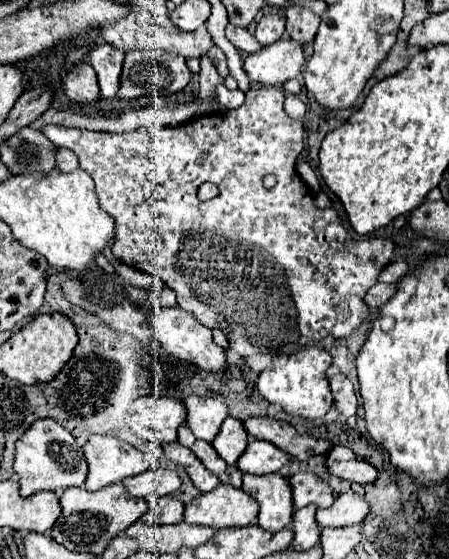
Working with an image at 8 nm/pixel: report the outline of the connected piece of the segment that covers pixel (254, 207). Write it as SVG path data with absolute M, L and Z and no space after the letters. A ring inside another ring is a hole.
M252 86L245 93L245 102L240 108L226 110L222 114L198 116L198 118L192 118L190 122L180 124L176 128L160 128L160 126L156 130L154 128L138 128L138 130L124 132L124 134L90 132L90 130L76 130L76 128L64 128L64 126L46 126L44 128L44 136L52 144L70 148L78 156L80 168L84 168L96 184L96 196L100 200L100 208L116 220L116 244L112 248L112 254L120 262L124 262L136 270L142 270L146 274L152 274L164 286L172 288L176 292L178 306L182 306L184 310L194 314L200 324L204 324L208 328L222 330L228 338L230 348L236 354L240 354L242 358L252 356L252 354L292 354L292 352L304 348L306 344L320 342L328 334L332 334L334 338L344 338L350 332L354 332L370 316L370 310L364 304L364 294L368 292L370 286L376 284L378 274L392 260L392 252L394 252L394 244L390 240L376 238L376 236L356 238L340 224L334 208L320 210L314 206L314 196L312 196L310 188L300 180L300 176L294 168L296 160L304 148L304 128L302 128L300 120L294 120L284 112L282 104L284 104L284 92L280 88ZM266 174L274 174L278 178L278 182L272 190L266 190L262 186L262 178ZM204 182L216 184L220 188L220 198L214 198L208 202L198 200L196 192L198 192L200 184L204 184Z

